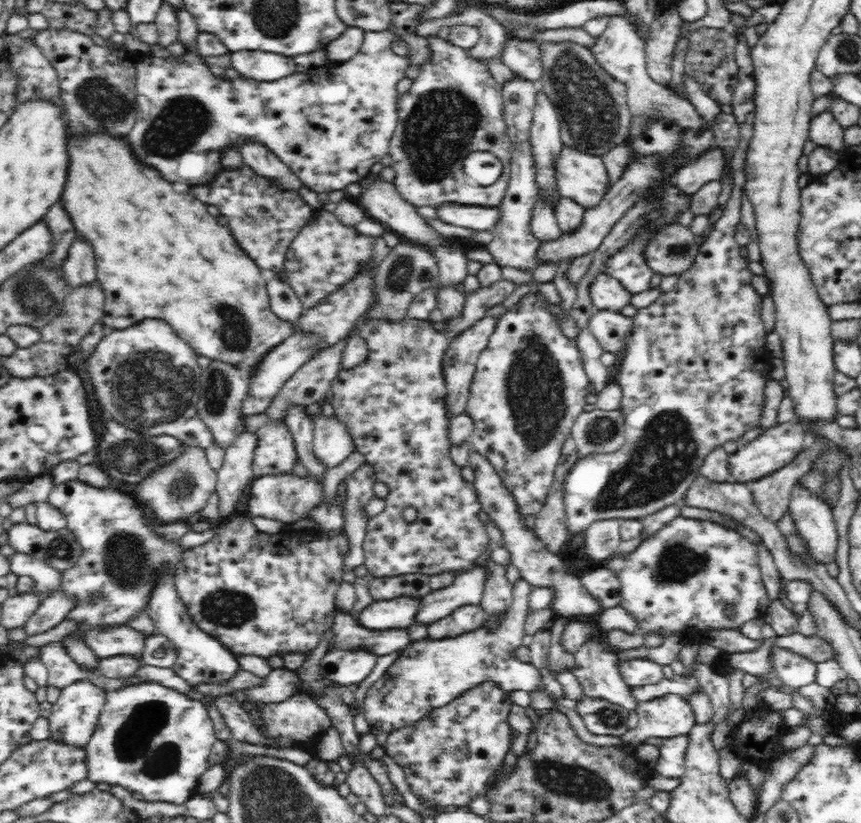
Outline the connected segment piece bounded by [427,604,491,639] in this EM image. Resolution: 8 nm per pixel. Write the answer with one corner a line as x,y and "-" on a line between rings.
468,604
456,608
450,616
434,622
428,626
428,637
430,639
441,639
452,637
466,632
474,632
482,628
482,625
491,618
491,615
484,611
480,604

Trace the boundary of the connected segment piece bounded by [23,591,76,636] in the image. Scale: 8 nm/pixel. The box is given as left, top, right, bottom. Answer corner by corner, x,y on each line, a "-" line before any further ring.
55,591
48,598
41,599
37,612
23,627
27,636
50,632
54,626
58,626
74,609
76,601
64,592

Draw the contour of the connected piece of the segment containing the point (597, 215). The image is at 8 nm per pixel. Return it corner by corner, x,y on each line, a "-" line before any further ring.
656,155
636,156
636,159
629,160
624,170
620,172
619,179
609,187
601,204
594,209
586,210
582,224
574,232
563,232
558,240
541,242
539,252
536,254
536,259
538,259
536,266
542,261
544,263
552,261
554,265
564,260
570,262
572,259
581,257
586,253
595,252
611,226
614,226
614,223
618,222
620,218
624,218
624,214
641,200
640,196
643,196
644,192
651,189
652,184
663,180
662,165
660,164
662,162
658,161

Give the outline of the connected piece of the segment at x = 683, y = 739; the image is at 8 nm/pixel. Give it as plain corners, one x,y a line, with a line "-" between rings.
688,735
663,738
659,747
660,756
653,769
666,778
679,779
685,771
687,748

